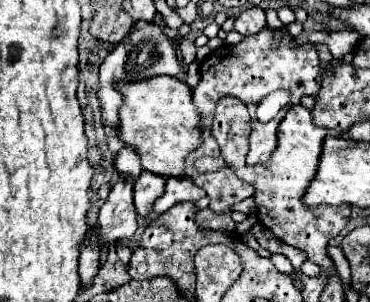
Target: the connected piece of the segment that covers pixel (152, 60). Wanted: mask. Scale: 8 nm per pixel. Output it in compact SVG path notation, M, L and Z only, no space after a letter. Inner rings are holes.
M162 16L154 18L150 22L150 28L144 30L132 30L102 62L100 66L100 90L98 90L98 98L102 102L102 124L106 128L110 128L114 134L118 134L120 128L120 120L118 120L118 110L124 102L124 96L118 94L118 82L140 82L140 80L150 80L156 76L174 76L178 80L186 80L186 72L184 68L178 64L176 60L176 52L174 48L170 48L170 38L166 38L160 30L160 26L164 26Z

